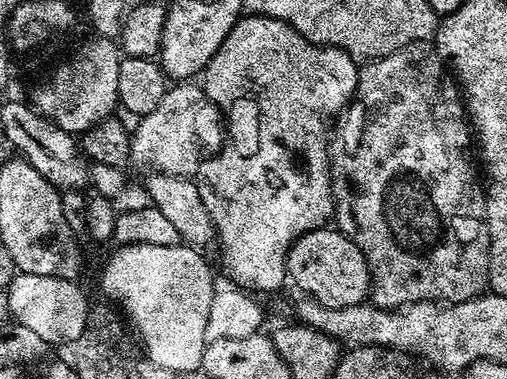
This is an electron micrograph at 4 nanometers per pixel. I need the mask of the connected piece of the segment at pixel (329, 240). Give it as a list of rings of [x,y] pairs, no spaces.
[[[332,226],[316,228],[300,236],[288,251],[286,276],[311,298],[323,307],[342,308],[363,304],[369,299],[372,286],[372,270],[362,250],[351,236]]]

